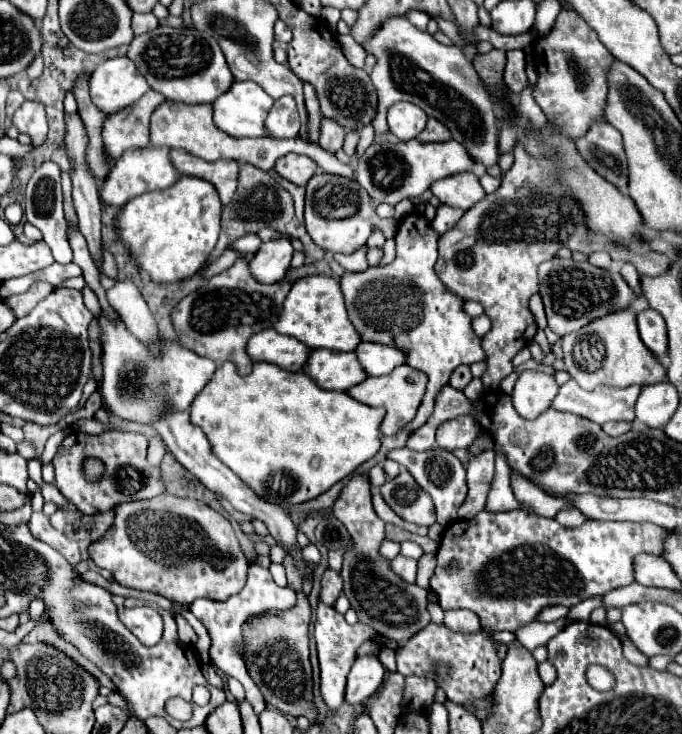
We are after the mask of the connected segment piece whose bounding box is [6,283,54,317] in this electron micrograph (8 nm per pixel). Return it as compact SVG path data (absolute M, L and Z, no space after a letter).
M34 283L26 293L10 295L6 299L6 305L12 309L12 313L16 317L26 317L52 289L54 289L54 285L50 285L50 283Z

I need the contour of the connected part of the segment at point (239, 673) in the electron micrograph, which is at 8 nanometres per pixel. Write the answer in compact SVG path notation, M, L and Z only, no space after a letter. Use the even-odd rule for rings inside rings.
M250 565L250 573L248 573L248 583L246 587L238 593L228 597L226 601L212 601L212 599L196 599L190 603L190 611L196 615L196 619L200 619L200 623L208 629L210 637L212 637L212 649L210 649L210 657L212 663L224 671L226 675L238 679L244 689L246 689L246 699L248 703L256 709L256 713L260 713L266 708L266 701L260 695L258 687L254 685L254 681L250 679L250 675L246 673L246 665L242 661L242 623L250 617L250 615L262 615L262 613L276 613L276 611L284 611L290 609L296 603L296 595L290 587L278 587L270 575L268 569L264 569L262 565Z

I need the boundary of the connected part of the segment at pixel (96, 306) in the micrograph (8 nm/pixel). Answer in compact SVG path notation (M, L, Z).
M88 285L82 289L82 295L84 295L84 303L88 305L88 309L90 309L94 315L98 315L98 313L100 313L100 303L98 303L98 297L96 297L96 295L92 295L90 291L92 291L92 289L90 289Z

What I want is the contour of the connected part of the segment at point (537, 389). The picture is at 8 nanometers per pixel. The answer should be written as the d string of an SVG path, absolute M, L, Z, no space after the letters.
M526 369L518 375L512 391L516 411L526 419L536 419L544 413L558 393L558 385L550 373Z

